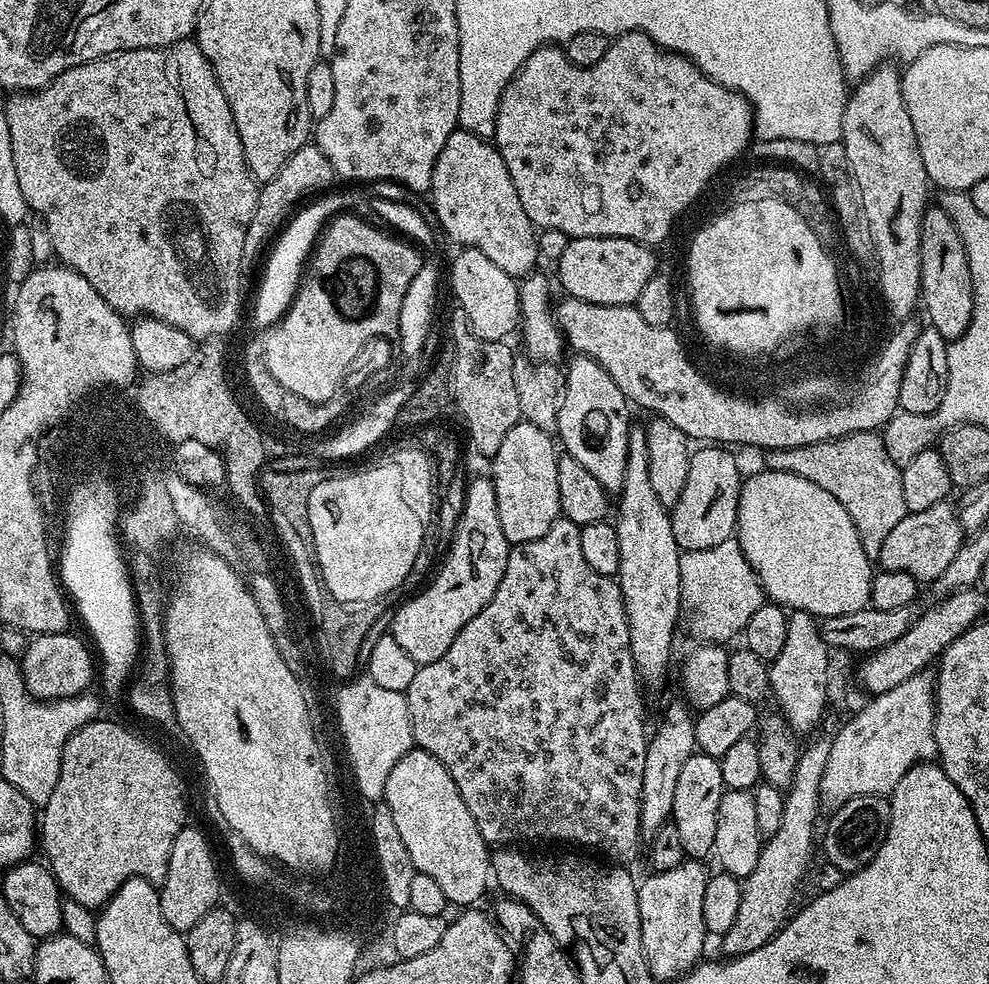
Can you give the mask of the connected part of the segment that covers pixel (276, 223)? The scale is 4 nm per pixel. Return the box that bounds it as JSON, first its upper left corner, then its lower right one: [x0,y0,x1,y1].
[242,142,336,266]

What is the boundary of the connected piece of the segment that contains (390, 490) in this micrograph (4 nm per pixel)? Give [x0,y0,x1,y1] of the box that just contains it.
[308,462,424,606]

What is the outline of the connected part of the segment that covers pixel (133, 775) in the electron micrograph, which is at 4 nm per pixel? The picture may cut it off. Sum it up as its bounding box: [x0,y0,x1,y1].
[38,718,186,910]

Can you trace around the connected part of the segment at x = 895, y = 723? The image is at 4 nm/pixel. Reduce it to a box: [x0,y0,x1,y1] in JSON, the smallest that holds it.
[820,670,937,810]

